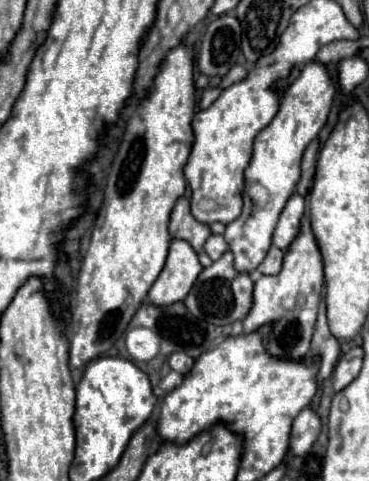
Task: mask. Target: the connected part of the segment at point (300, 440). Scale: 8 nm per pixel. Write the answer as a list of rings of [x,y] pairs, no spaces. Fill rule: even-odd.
[[[306,407],[292,423],[288,453],[290,455],[304,455],[304,453],[308,453],[308,449],[314,445],[318,433],[320,433],[320,429],[322,429],[322,425],[320,425],[320,419],[318,419],[316,411]]]

